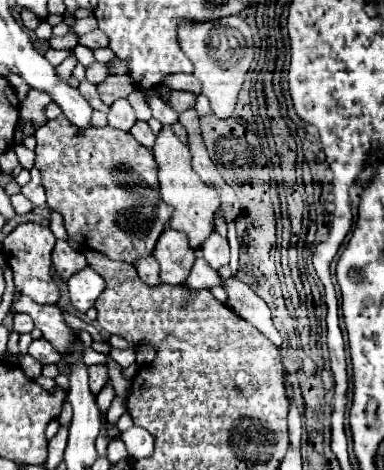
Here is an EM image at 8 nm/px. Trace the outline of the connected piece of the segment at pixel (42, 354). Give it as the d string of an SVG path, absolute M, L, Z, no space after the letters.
M32 340L30 348L28 348L28 356L36 358L40 364L58 364L58 352L54 352L54 348L50 346L48 340Z

